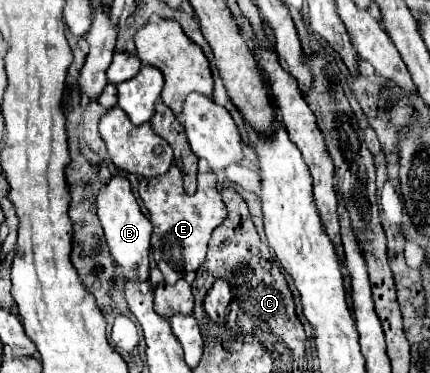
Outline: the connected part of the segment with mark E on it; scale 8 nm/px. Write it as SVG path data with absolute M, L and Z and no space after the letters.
M172 165L164 175L140 179L138 193L142 197L144 207L148 209L148 217L154 225L152 231L152 249L154 261L164 275L164 281L174 285L180 277L190 271L196 271L204 257L206 245L210 241L212 231L226 219L226 207L220 199L218 183L214 173L198 175L198 189L194 195L188 195L182 189L182 173L176 165Z

